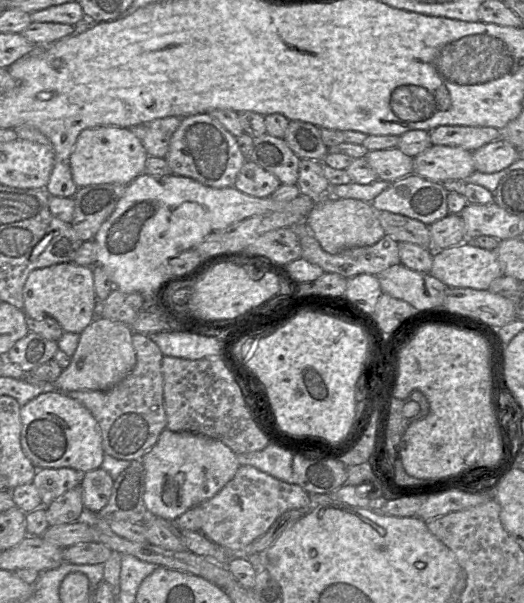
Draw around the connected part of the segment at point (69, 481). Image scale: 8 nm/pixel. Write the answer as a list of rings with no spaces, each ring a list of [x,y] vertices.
[[[72,468],[38,469],[32,483],[39,491],[42,506],[48,506],[65,492],[78,487],[83,474]]]

